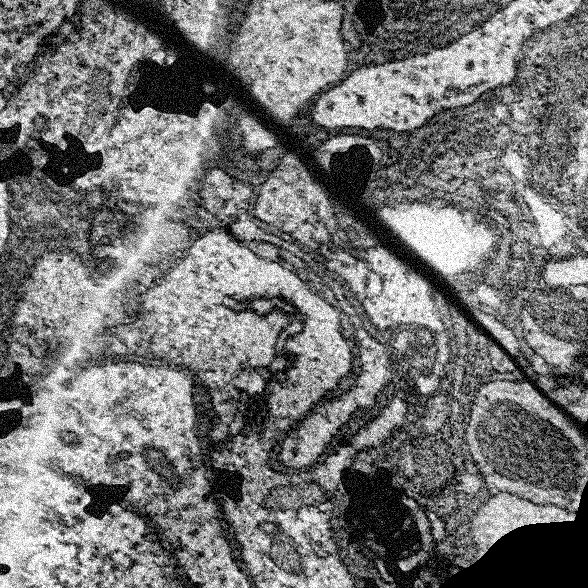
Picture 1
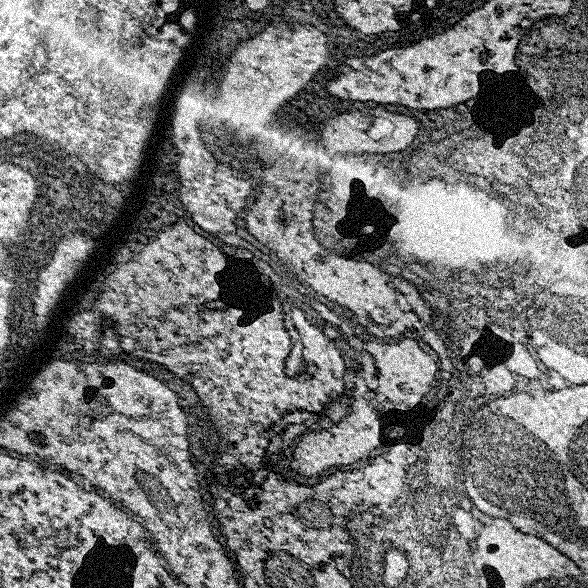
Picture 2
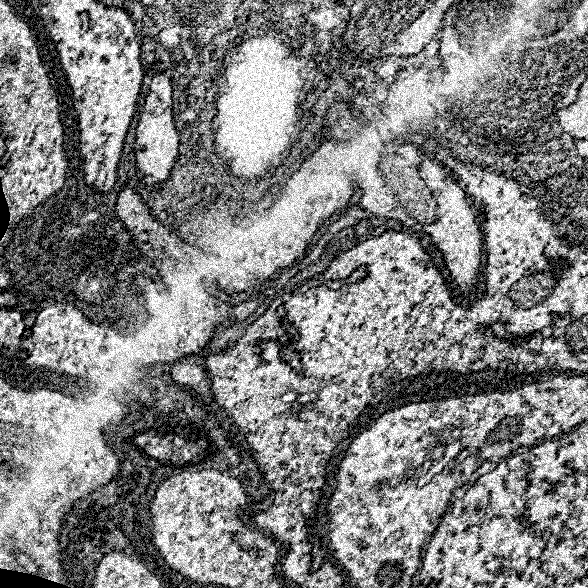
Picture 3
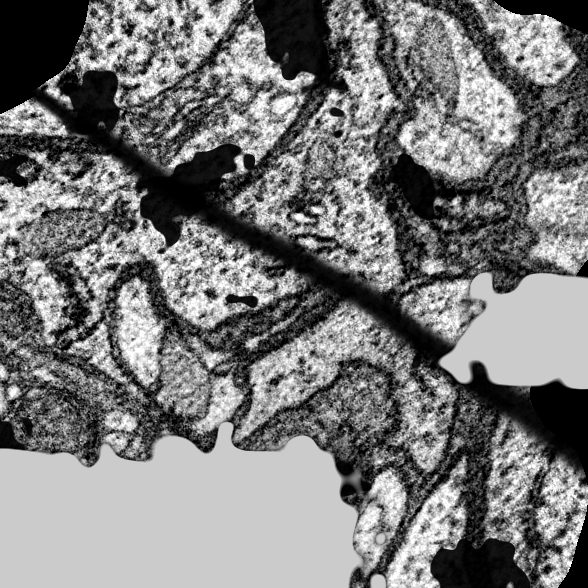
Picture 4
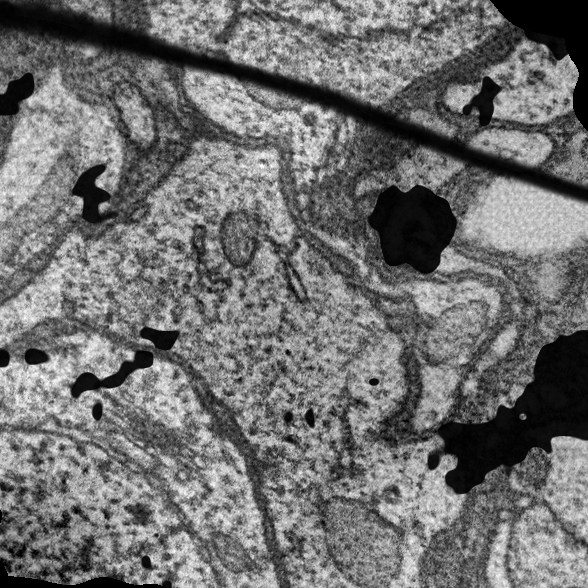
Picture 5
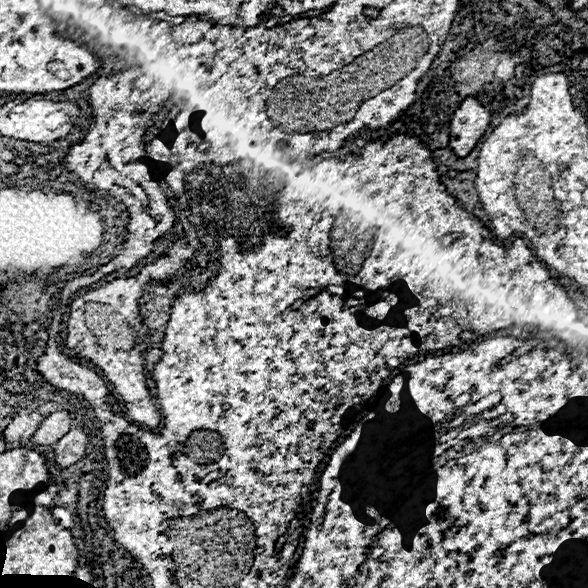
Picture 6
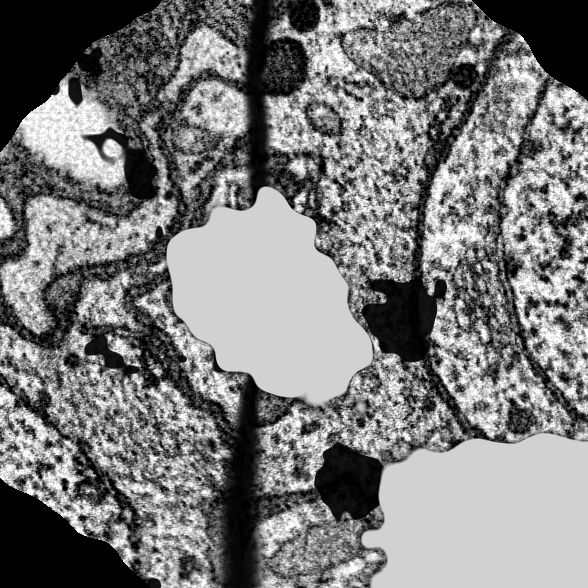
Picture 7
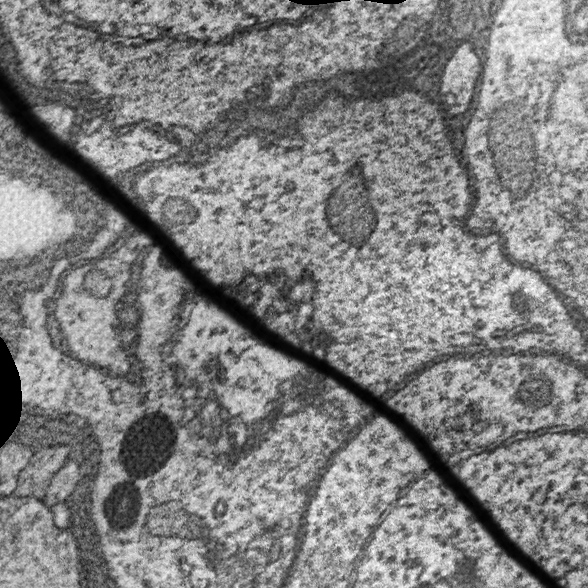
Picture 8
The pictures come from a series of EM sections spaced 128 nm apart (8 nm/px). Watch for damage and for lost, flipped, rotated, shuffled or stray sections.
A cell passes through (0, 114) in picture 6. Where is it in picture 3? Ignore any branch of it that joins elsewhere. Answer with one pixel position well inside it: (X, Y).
(156, 146)

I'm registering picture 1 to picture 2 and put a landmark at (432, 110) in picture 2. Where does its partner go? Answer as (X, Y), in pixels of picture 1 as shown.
(444, 128)

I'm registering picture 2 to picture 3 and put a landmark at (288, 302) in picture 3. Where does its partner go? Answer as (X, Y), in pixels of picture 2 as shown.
(271, 280)

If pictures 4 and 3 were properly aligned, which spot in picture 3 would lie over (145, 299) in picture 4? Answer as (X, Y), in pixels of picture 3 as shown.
(452, 231)

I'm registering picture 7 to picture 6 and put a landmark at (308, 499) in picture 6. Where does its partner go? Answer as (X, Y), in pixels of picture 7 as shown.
(442, 166)

